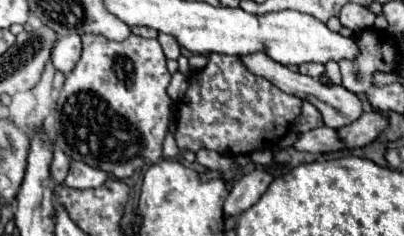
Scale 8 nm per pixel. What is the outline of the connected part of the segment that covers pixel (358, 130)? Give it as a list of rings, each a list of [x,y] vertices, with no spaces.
[[[370,111],[370,113],[362,113],[362,117],[354,121],[354,125],[342,127],[340,137],[346,141],[350,149],[358,149],[372,143],[386,127],[388,127],[388,119],[378,111]]]

